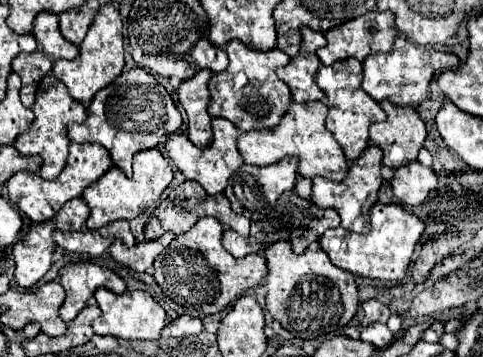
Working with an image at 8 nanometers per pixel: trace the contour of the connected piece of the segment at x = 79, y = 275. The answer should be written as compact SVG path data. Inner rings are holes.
M71 262L63 266L59 270L59 282L67 292L67 298L59 310L65 324L69 324L79 314L79 310L87 306L87 300L99 286L105 286L115 294L123 294L127 290L125 280L113 270L91 262Z

